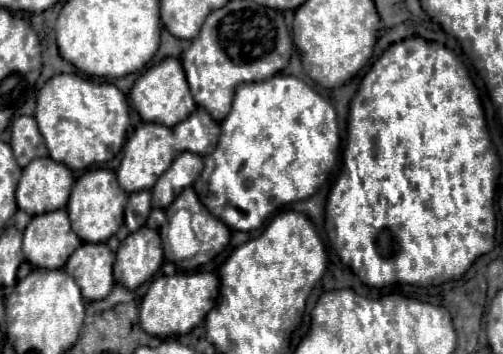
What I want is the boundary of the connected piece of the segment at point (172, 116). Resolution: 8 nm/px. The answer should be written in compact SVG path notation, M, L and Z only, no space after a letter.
M167 57L159 65L147 69L135 81L135 85L129 93L129 99L133 103L133 109L141 115L141 119L145 123L159 123L165 127L177 125L181 119L187 119L197 109L197 105L189 93L189 85L187 85L183 67L181 67L179 59L173 59L173 57Z

